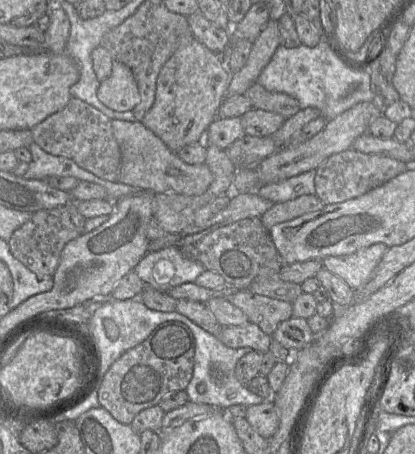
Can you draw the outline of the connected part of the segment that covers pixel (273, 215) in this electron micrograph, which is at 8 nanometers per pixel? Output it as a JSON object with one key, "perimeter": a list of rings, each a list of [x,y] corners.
{"perimeter":[[[302,195],[293,200],[274,204],[262,216],[263,225],[269,230],[272,226],[293,220],[306,213],[318,211],[325,204],[314,195]]]}

